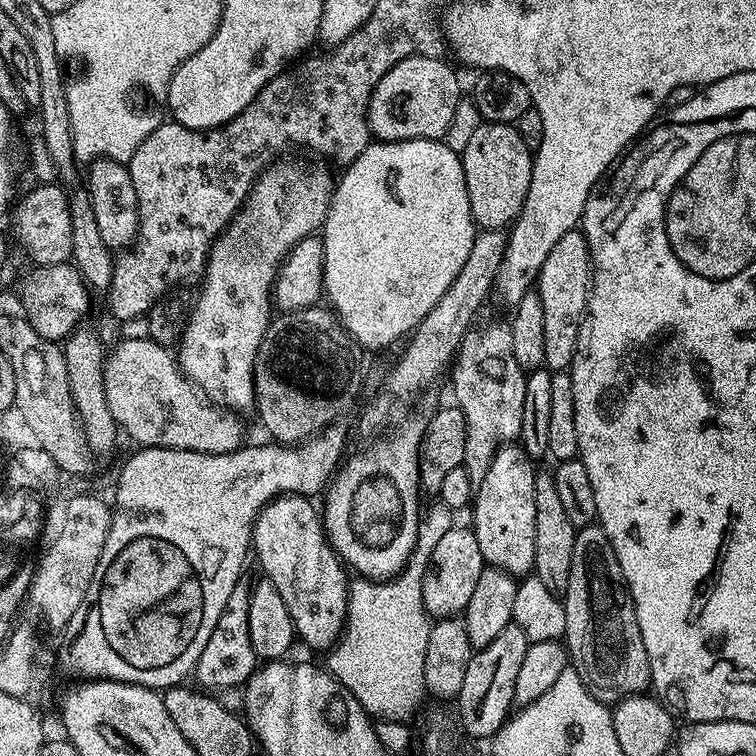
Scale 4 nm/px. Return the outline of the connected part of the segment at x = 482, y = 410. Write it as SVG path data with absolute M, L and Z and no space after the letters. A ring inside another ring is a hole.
M507 323L484 324L469 328L464 340L456 350L450 365L452 372L452 396L455 407L462 410L462 418L466 418L466 454L462 467L470 474L473 486L479 486L482 478L486 478L486 470L490 470L490 462L498 449L511 444L522 430L522 402L526 402L526 374L514 358L512 349L512 330Z

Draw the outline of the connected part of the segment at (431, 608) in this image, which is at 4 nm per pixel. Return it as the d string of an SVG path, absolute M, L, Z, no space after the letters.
M454 526L442 534L438 546L430 554L428 568L422 578L422 602L432 618L456 618L463 613L470 602L470 594L474 594L474 585L478 582L478 574L486 567L482 552L478 550L478 538L471 527Z

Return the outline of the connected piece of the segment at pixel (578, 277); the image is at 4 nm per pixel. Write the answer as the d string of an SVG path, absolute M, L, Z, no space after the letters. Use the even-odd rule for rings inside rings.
M579 230L562 234L540 266L534 291L540 299L544 315L544 359L549 369L564 370L571 365L576 353L580 321L584 319L588 307L591 275L592 255L588 253L588 244Z

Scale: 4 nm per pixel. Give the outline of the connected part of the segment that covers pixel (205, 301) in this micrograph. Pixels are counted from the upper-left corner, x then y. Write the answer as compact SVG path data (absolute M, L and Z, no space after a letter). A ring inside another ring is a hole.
M277 159L261 172L236 217L208 249L208 261L204 264L202 273L204 285L201 286L196 301L192 306L190 304L186 323L178 339L180 349L176 348L174 352L174 359L180 365L181 372L211 403L217 408L237 414L251 413L256 402L254 362L258 346L270 323L268 311L273 311L274 308L270 293L275 278L280 273L280 265L296 243L323 229L328 207L332 204L334 180L328 177L326 169L307 168L304 164L284 159Z

